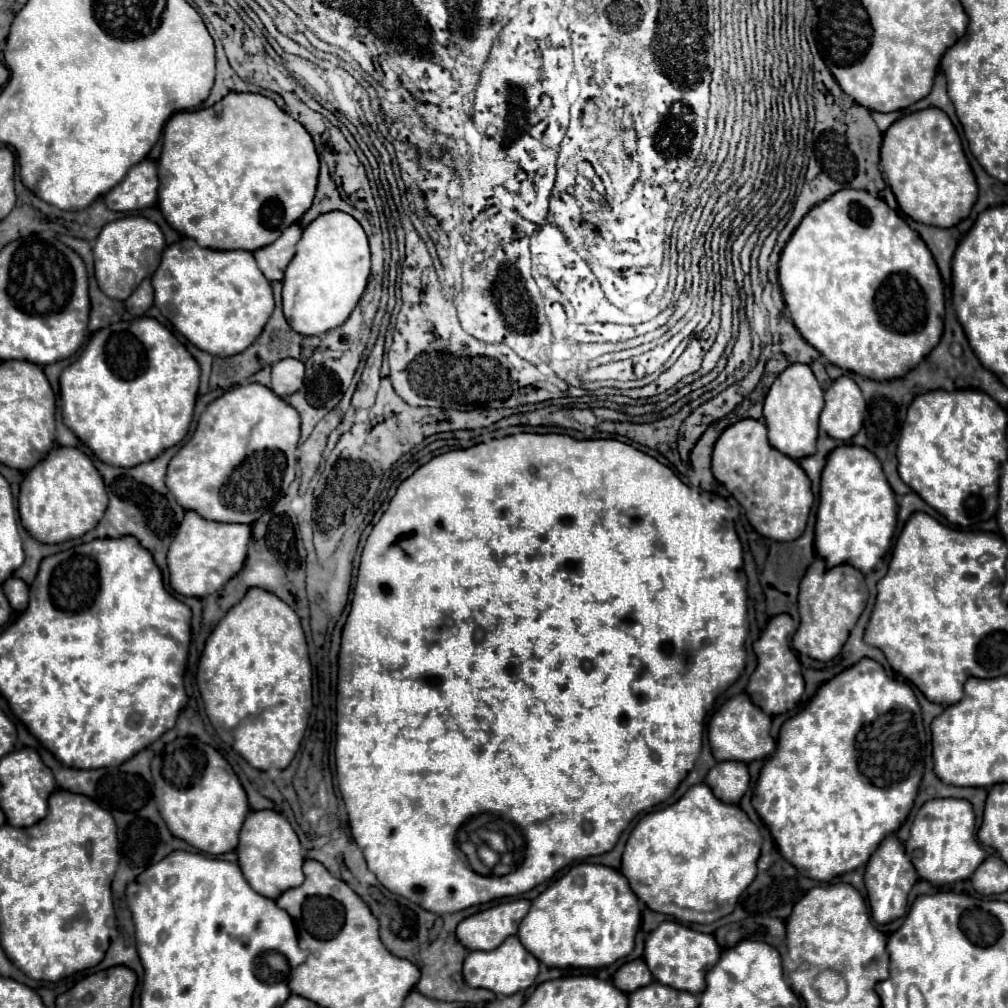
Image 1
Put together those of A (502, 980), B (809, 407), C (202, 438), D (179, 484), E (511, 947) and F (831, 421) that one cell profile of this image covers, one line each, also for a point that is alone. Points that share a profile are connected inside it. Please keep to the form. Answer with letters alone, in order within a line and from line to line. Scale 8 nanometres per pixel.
A E
B
C D
F

